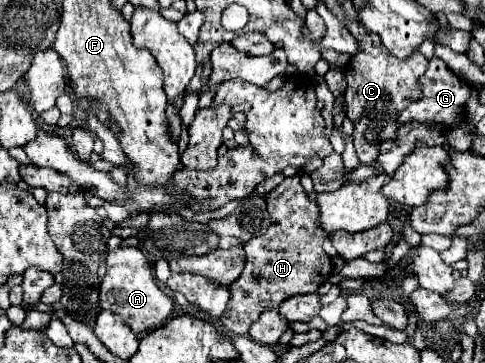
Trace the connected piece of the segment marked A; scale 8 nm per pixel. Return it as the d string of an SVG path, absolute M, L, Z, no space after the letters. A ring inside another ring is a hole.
M118 247L106 257L108 273L100 285L100 307L120 315L134 333L152 331L168 321L174 301L158 287L152 261L138 247Z

